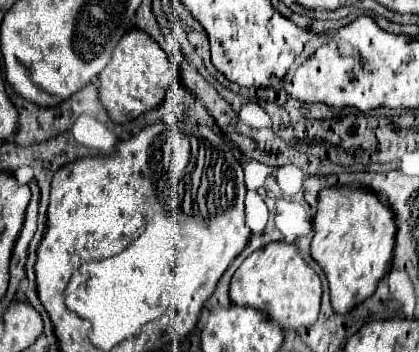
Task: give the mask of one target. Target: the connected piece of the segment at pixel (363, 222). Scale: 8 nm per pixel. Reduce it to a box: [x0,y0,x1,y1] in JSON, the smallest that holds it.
[311,187,397,313]

